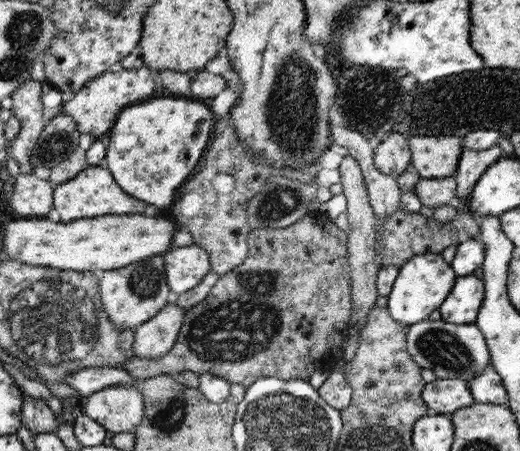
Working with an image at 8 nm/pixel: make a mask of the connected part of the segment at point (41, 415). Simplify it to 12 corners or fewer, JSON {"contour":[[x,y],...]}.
{"contour":[[24,395],[23,424],[56,432],[58,418],[43,399]]}

